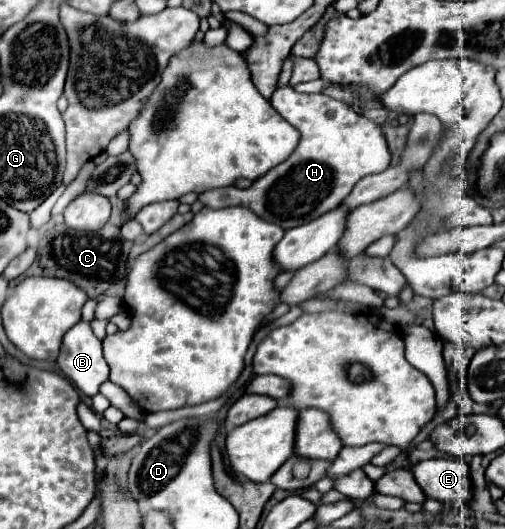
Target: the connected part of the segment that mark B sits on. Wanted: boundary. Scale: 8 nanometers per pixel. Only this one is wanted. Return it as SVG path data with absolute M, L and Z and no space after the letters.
M79 321L65 333L57 365L61 373L89 397L99 393L99 385L109 377L101 341L93 335L87 321Z

